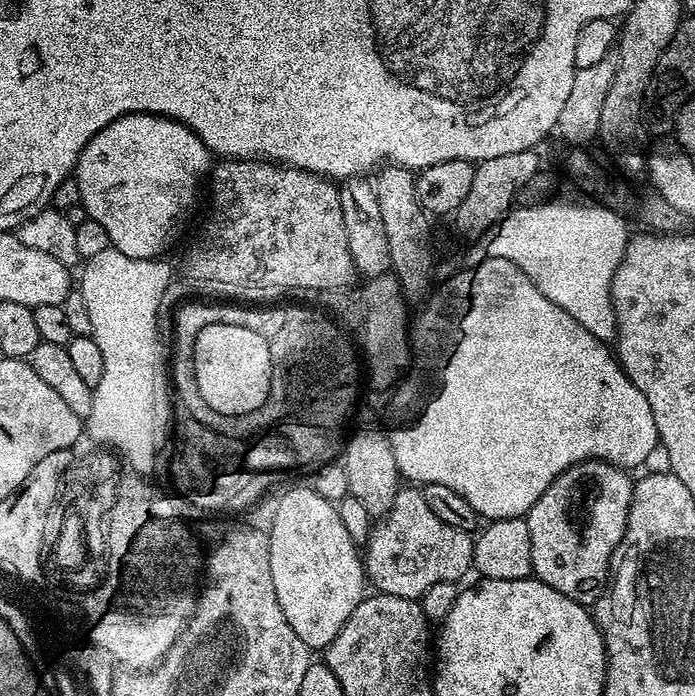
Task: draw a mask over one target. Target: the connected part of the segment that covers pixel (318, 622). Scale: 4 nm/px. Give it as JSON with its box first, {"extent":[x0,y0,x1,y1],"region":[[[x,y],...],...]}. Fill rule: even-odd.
{"extent":[267,488,366,650],"region":[[[312,488],[290,489],[277,502],[272,528],[269,527],[267,533],[270,542],[270,574],[274,577],[278,606],[282,606],[286,622],[290,622],[294,634],[306,642],[309,650],[323,650],[330,642],[334,642],[334,634],[346,626],[346,618],[354,614],[354,606],[358,606],[358,602],[366,595],[364,561],[358,545],[350,538],[346,526],[342,526],[342,518],[338,518],[335,503]]]}

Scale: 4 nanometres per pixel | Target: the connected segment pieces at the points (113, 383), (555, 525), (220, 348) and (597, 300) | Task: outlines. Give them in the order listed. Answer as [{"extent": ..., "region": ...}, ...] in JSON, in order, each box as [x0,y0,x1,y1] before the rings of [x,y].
[{"extent":[78,247,172,474],"region":[[[108,247],[102,253],[95,255],[89,260],[84,260],[82,269],[84,273],[78,276],[78,291],[86,300],[87,313],[90,316],[90,326],[92,327],[91,336],[94,342],[98,342],[98,350],[102,350],[102,379],[98,381],[98,386],[92,390],[92,405],[90,406],[90,414],[86,417],[86,432],[97,440],[96,444],[107,446],[109,449],[115,450],[121,457],[123,455],[128,459],[128,464],[133,473],[150,474],[156,468],[156,455],[160,452],[160,432],[156,429],[156,424],[160,428],[164,428],[168,424],[168,419],[171,418],[172,404],[168,401],[170,396],[170,376],[166,371],[166,348],[160,345],[160,340],[156,337],[156,311],[160,308],[160,299],[164,296],[164,291],[168,288],[168,283],[172,280],[172,268],[167,264],[167,259],[157,258],[147,260],[146,258],[126,258],[126,254],[122,254],[117,248]]]},{"extent":[527,460,633,605],"region":[[[583,460],[580,464],[570,466],[534,502],[527,514],[530,530],[530,554],[532,555],[532,571],[535,579],[546,586],[554,586],[558,594],[566,594],[566,598],[574,598],[578,603],[591,605],[608,587],[612,555],[626,534],[626,522],[632,505],[633,477],[625,469],[615,468],[604,460]]]},{"extent":[194,326,271,414],"region":[[[206,326],[194,342],[194,374],[207,405],[222,414],[247,414],[262,406],[271,386],[269,341],[252,326]]]},{"extent":[464,198,630,342],"region":[[[557,198],[529,208],[513,207],[491,232],[473,239],[464,252],[465,269],[476,268],[489,258],[514,262],[554,306],[562,306],[574,322],[605,342],[616,339],[612,305],[612,279],[630,239],[625,217],[603,202],[575,204]]]}]

